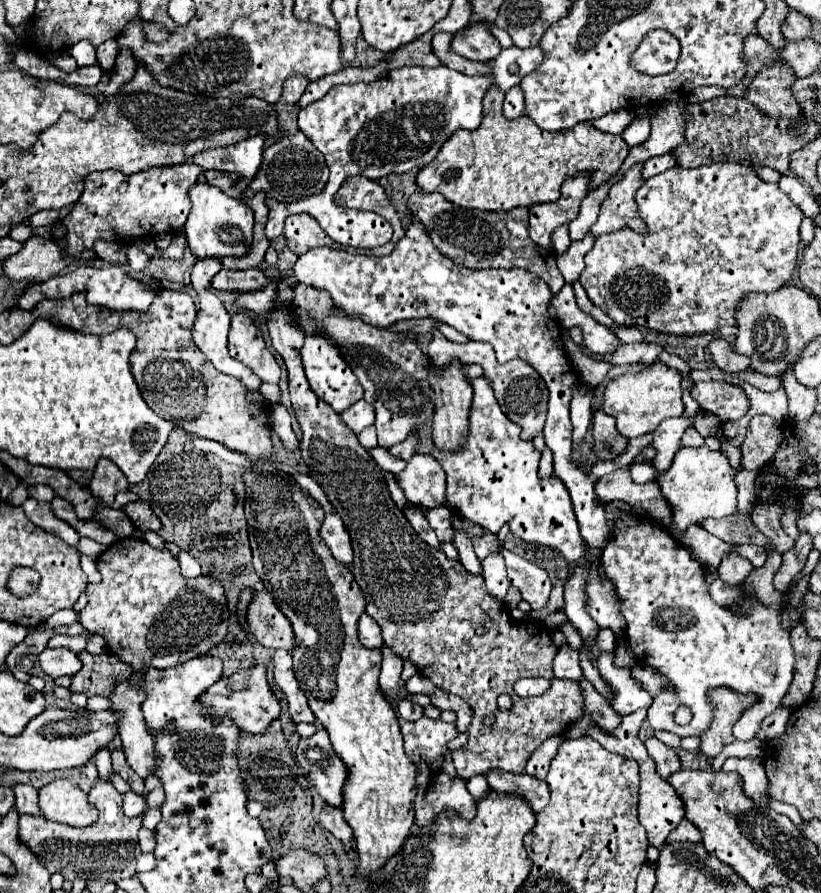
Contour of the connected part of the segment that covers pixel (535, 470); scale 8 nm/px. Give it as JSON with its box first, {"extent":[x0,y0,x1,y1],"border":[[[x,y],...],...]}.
{"extent":[431,377,653,717],"border":[[[479,377],[471,379],[471,385],[473,403],[469,413],[469,435],[465,437],[463,447],[459,451],[441,451],[433,445],[431,449],[431,455],[439,461],[447,475],[445,507],[449,507],[453,513],[459,513],[459,517],[485,527],[491,533],[497,533],[503,525],[509,525],[511,533],[523,543],[533,547],[549,547],[561,553],[569,569],[569,577],[565,581],[563,611],[581,635],[593,665],[599,669],[599,675],[613,691],[609,705],[621,717],[641,707],[649,707],[653,699],[649,693],[645,693],[645,689],[641,689],[641,683],[631,677],[631,669],[619,669],[617,665],[613,665],[613,651],[605,653],[595,645],[599,625],[589,617],[589,611],[585,611],[585,585],[591,569],[591,559],[579,535],[573,503],[569,501],[565,485],[561,485],[561,479],[555,475],[551,475],[549,479],[539,477],[541,451],[533,447],[533,441],[521,439],[521,427],[505,417],[489,381],[485,377]]]}

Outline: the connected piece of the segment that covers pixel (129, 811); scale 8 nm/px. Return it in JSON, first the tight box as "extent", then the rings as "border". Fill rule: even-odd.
{"extent":[123,791,147,817],"border":[[[131,791],[131,793],[125,793],[123,795],[123,809],[125,809],[125,815],[127,817],[135,817],[135,815],[143,813],[145,807],[147,807],[147,799],[139,797],[137,793]]]}

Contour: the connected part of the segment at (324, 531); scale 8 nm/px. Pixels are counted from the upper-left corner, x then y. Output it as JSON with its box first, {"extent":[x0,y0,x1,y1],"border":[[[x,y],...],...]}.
{"extent":[319,513,353,565],"border":[[[331,513],[325,517],[321,529],[319,529],[321,539],[325,541],[325,545],[329,547],[329,551],[333,553],[333,557],[345,565],[351,565],[353,561],[353,549],[351,549],[351,541],[349,541],[349,533],[341,521],[341,517],[337,517],[337,513]]]}

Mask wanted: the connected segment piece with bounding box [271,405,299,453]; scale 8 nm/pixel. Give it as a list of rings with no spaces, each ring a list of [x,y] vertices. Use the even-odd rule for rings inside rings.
[[[275,405],[273,407],[271,427],[281,437],[281,441],[285,443],[285,449],[289,453],[293,453],[299,447],[299,441],[297,441],[297,437],[293,433],[293,427],[291,427],[291,413],[283,405]]]

